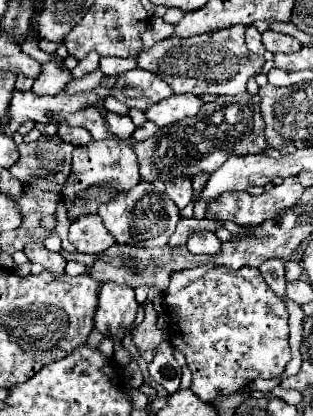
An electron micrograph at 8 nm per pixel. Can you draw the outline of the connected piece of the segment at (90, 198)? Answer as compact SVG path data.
M107 138L99 142L93 140L85 146L75 146L73 170L65 182L65 208L69 220L75 220L83 214L97 214L101 204L107 204L117 194L135 188L139 182L139 162L129 142L117 142L117 138Z

